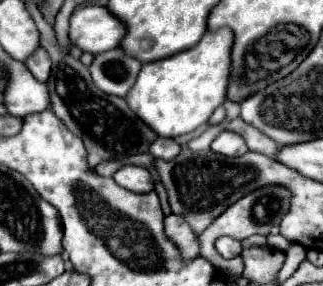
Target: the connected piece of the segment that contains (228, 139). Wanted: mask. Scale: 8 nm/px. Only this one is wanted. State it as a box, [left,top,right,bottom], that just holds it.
[211,132,247,156]

